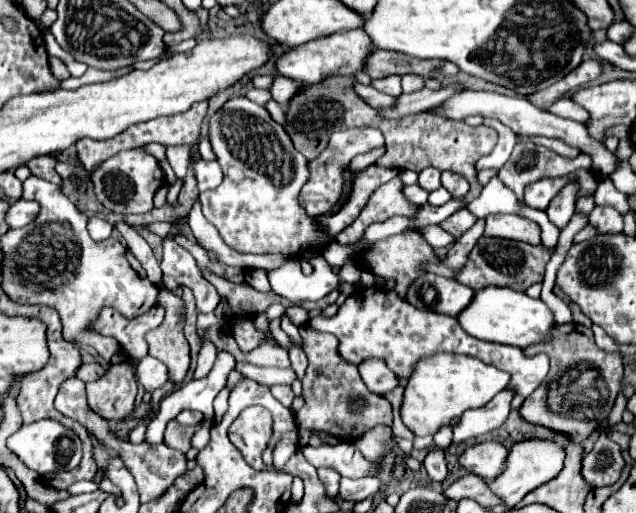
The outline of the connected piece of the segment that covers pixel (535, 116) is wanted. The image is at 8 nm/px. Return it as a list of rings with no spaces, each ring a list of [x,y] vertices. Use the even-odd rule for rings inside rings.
[[[465,90],[465,92],[459,92],[455,96],[451,96],[449,100],[445,100],[443,104],[439,106],[433,106],[429,110],[425,110],[433,116],[441,116],[441,118],[451,118],[451,120],[465,120],[467,116],[487,116],[487,118],[497,118],[501,120],[505,126],[509,126],[515,134],[521,134],[521,136],[551,136],[551,138],[561,138],[565,140],[567,144],[571,146],[577,146],[581,148],[581,152],[587,152],[591,154],[593,158],[593,168],[599,176],[609,176],[615,166],[617,166],[617,160],[615,156],[603,146],[603,142],[595,142],[589,134],[587,134],[587,128],[581,124],[581,122],[575,122],[575,120],[569,120],[569,118],[559,118],[555,114],[549,114],[537,106],[533,106],[529,100],[521,100],[521,98],[511,98],[511,96],[505,96],[505,94],[497,94],[497,92],[477,92],[477,90]]]

